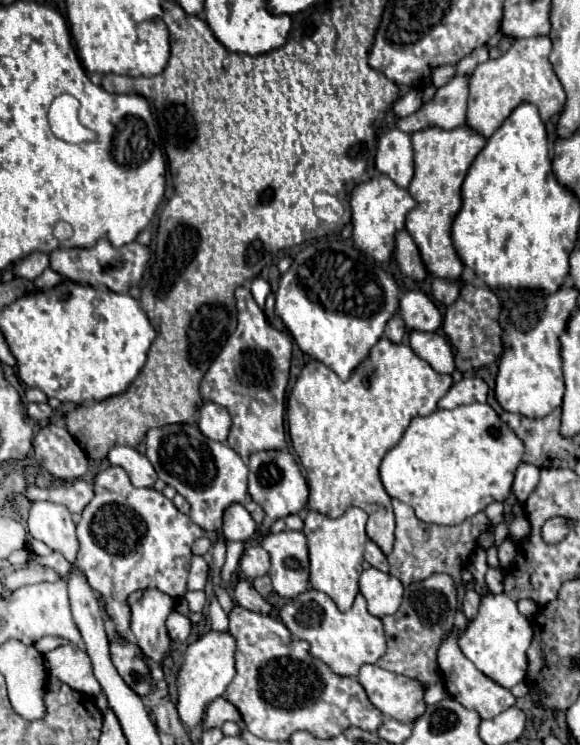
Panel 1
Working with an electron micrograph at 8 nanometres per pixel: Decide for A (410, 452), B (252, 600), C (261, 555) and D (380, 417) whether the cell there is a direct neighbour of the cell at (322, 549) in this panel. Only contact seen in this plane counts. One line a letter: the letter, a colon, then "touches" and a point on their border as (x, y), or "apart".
A: apart
B: apart
C: apart
D: touches (343, 513)

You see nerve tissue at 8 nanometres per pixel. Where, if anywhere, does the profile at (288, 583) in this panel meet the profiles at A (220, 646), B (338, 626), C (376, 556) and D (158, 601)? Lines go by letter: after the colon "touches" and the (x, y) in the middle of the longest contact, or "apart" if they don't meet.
A: apart
B: touches (300, 593)
C: apart
D: apart

